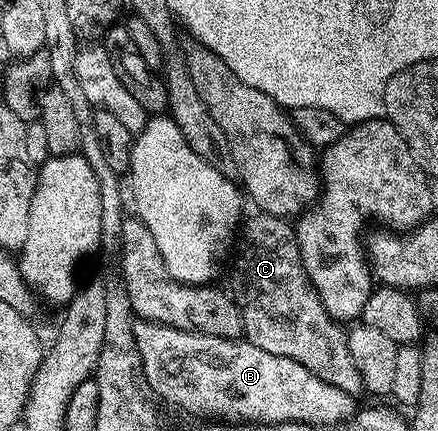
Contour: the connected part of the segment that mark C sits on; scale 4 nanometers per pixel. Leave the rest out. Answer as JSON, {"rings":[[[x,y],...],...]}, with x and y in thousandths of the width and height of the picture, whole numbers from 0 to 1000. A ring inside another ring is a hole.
{"rings":[[[578,492],[546,524],[532,608],[527,689],[550,735],[557,791],[692,845],[701,863],[815,919],[829,898],[801,835],[790,759],[737,715],[687,610],[676,531],[653,508]],[[541,589],[541,601],[539,599]]]}

